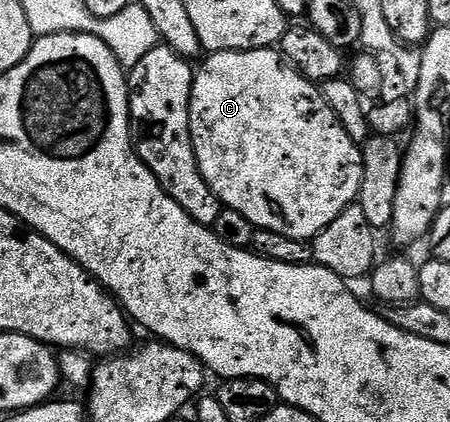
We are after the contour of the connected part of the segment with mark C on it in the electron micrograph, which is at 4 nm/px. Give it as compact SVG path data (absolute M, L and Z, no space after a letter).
M274 48L212 53L206 59L208 61L203 66L198 66L191 88L191 138L205 183L209 183L209 187L226 208L241 211L241 215L245 215L245 219L249 219L249 223L256 229L277 231L277 235L310 242L322 229L329 227L329 223L333 223L333 219L337 219L337 215L341 215L345 207L356 204L363 174L362 148L345 131L345 127L339 122L339 116L331 110L323 97L322 88L316 82L302 77Z

